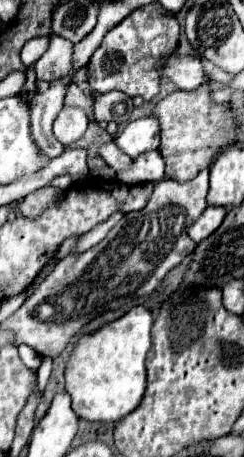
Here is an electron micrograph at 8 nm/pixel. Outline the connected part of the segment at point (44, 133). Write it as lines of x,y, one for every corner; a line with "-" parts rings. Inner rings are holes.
51,82
51,88
47,92
35,92
33,94
33,102
31,102
31,134
35,134
35,142
39,142
39,146
43,146
43,152
49,158
55,158
55,156
59,156
63,152
63,146
55,140
52,131
53,123
61,108
63,108
63,82

